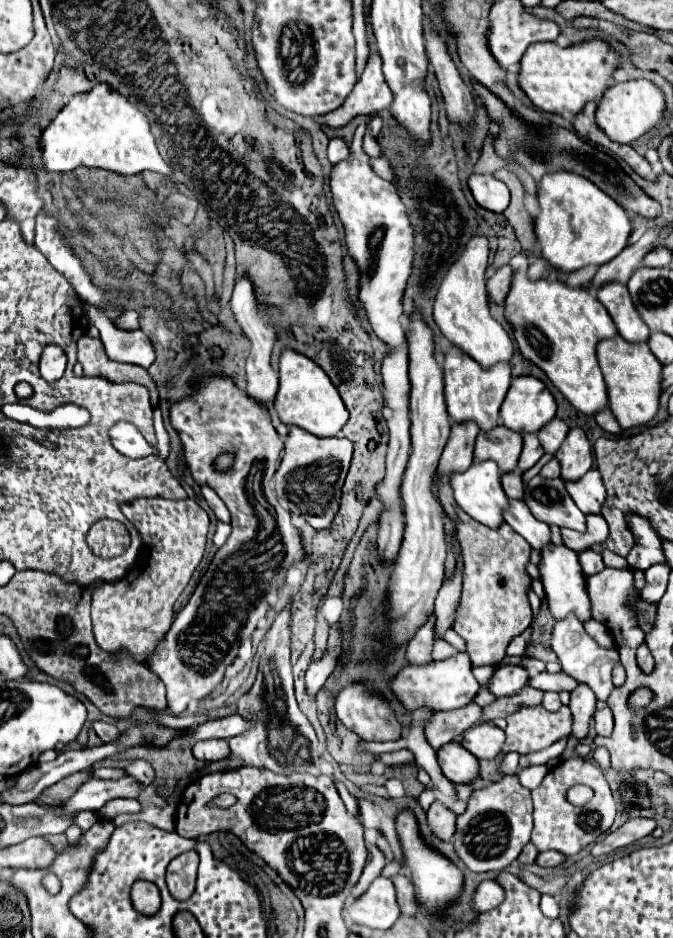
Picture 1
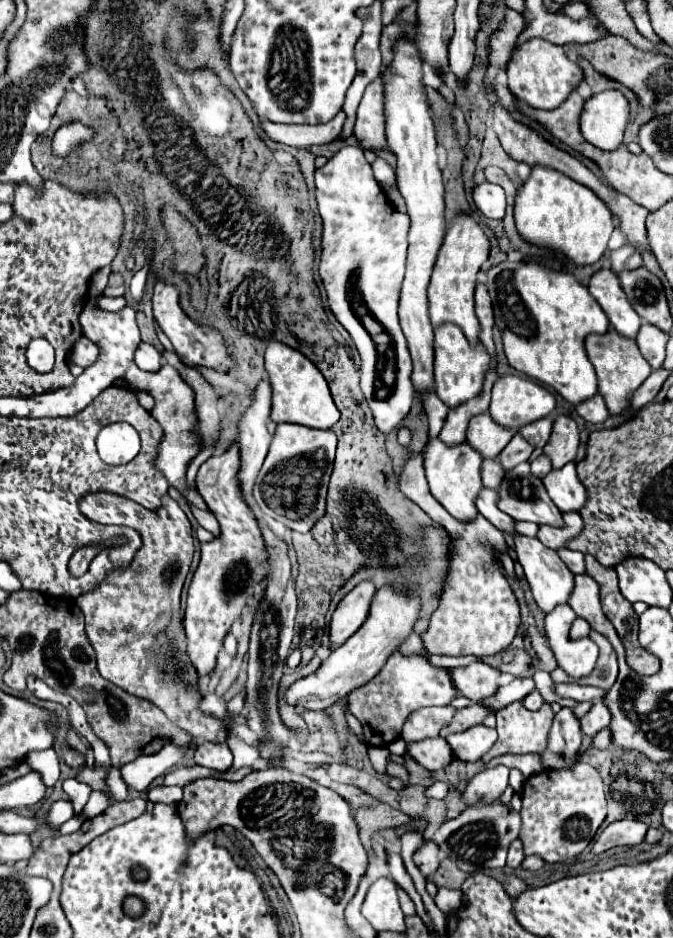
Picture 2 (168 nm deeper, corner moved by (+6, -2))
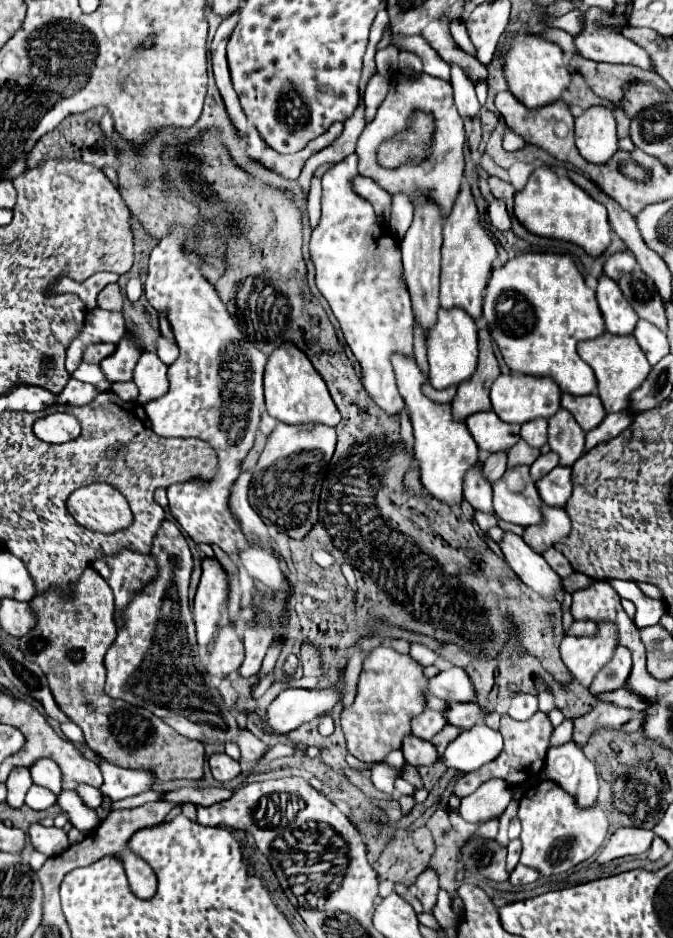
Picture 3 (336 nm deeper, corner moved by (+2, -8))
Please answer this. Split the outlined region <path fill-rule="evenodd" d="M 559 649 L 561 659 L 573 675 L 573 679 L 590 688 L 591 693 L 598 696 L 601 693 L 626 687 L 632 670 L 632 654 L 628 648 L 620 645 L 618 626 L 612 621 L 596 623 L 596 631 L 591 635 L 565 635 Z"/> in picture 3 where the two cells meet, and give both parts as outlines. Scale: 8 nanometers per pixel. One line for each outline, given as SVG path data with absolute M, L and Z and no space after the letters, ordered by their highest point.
M601 621L596 623L596 631L591 635L565 635L559 649L573 679L590 688L597 673L612 660L619 645L618 626L612 621Z
M619 645L612 660L595 676L590 692L598 696L601 693L626 687L631 670L632 654L628 648Z

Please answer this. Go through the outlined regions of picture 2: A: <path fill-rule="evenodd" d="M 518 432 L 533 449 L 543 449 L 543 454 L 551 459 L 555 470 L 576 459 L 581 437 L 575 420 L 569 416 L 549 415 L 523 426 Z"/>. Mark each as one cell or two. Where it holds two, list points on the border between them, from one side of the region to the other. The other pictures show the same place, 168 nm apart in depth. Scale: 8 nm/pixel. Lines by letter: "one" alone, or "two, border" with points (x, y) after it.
A: two, border (554, 417), (550, 435), (543, 448)

